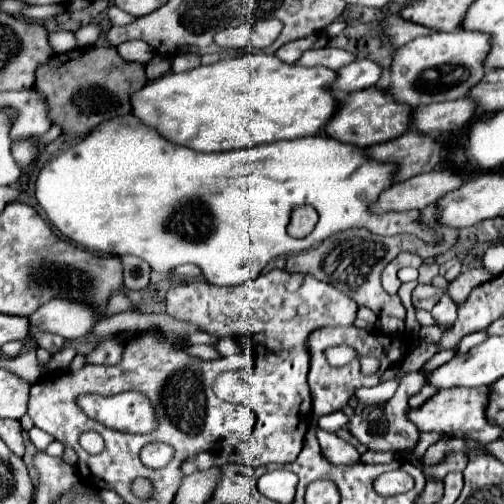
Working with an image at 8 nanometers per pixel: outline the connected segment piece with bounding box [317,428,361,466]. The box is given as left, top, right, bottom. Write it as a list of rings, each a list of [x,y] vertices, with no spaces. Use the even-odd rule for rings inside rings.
[[[321,428],[317,430],[317,440],[319,440],[319,446],[321,446],[321,452],[323,456],[327,458],[329,464],[333,466],[341,466],[341,464],[355,464],[359,462],[359,452],[345,440],[337,438],[335,434],[329,434],[329,432],[323,432]]]

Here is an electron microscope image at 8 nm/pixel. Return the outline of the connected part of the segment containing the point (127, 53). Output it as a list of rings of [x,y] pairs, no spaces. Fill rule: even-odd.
[[[143,40],[123,42],[121,46],[117,46],[117,50],[123,56],[123,60],[129,60],[129,62],[147,64],[153,58],[153,48],[147,42],[143,42]]]

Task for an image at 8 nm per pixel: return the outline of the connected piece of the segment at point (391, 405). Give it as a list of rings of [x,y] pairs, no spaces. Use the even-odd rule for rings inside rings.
[[[405,372],[399,380],[399,388],[393,394],[393,398],[389,398],[385,404],[375,406],[373,410],[369,410],[367,414],[359,414],[351,418],[349,424],[349,432],[367,448],[371,450],[389,450],[389,452],[403,452],[409,448],[415,448],[419,442],[419,430],[405,418],[405,410],[407,410],[407,398],[415,392],[419,392],[427,382],[423,380],[423,372]]]

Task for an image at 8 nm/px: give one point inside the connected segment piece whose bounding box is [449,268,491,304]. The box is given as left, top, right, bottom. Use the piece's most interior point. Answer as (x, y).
(459, 289)

